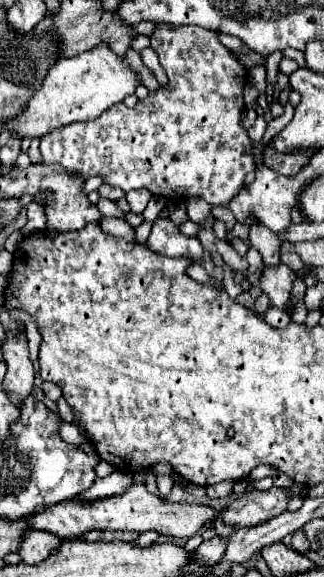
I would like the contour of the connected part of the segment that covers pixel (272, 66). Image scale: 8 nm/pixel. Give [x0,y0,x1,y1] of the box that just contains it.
[266,53,282,85]

